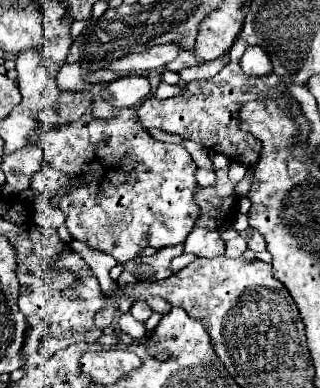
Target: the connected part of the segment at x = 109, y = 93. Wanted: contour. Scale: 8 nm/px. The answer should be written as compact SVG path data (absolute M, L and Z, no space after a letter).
M117 76L117 80L109 82L103 88L103 100L107 100L115 108L139 106L151 92L149 80L143 76Z

